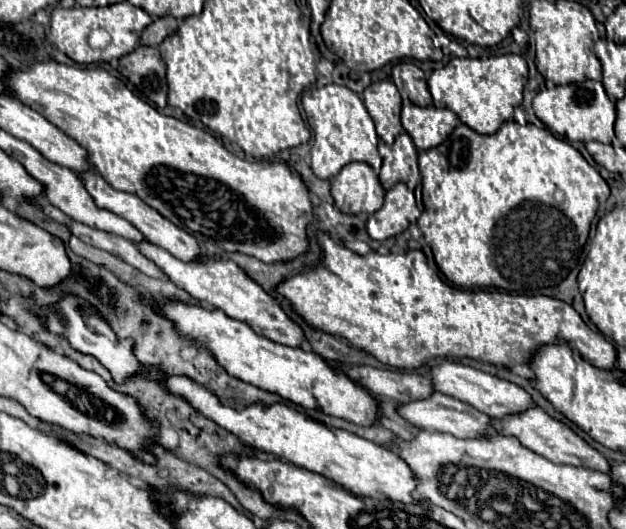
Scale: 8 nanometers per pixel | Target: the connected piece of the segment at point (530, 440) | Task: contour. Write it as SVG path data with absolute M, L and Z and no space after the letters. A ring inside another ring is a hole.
M540 407L528 409L526 413L520 415L510 415L504 419L494 419L492 421L494 429L500 431L502 435L512 435L516 439L520 439L520 443L528 449L532 449L538 455L544 455L546 459L554 461L554 463L564 463L564 465L580 465L586 469L596 469L606 473L606 469L610 469L610 459L606 455L602 455L598 449L594 449L592 445L588 445L580 435L576 435L566 423L550 417L546 411L542 411Z

